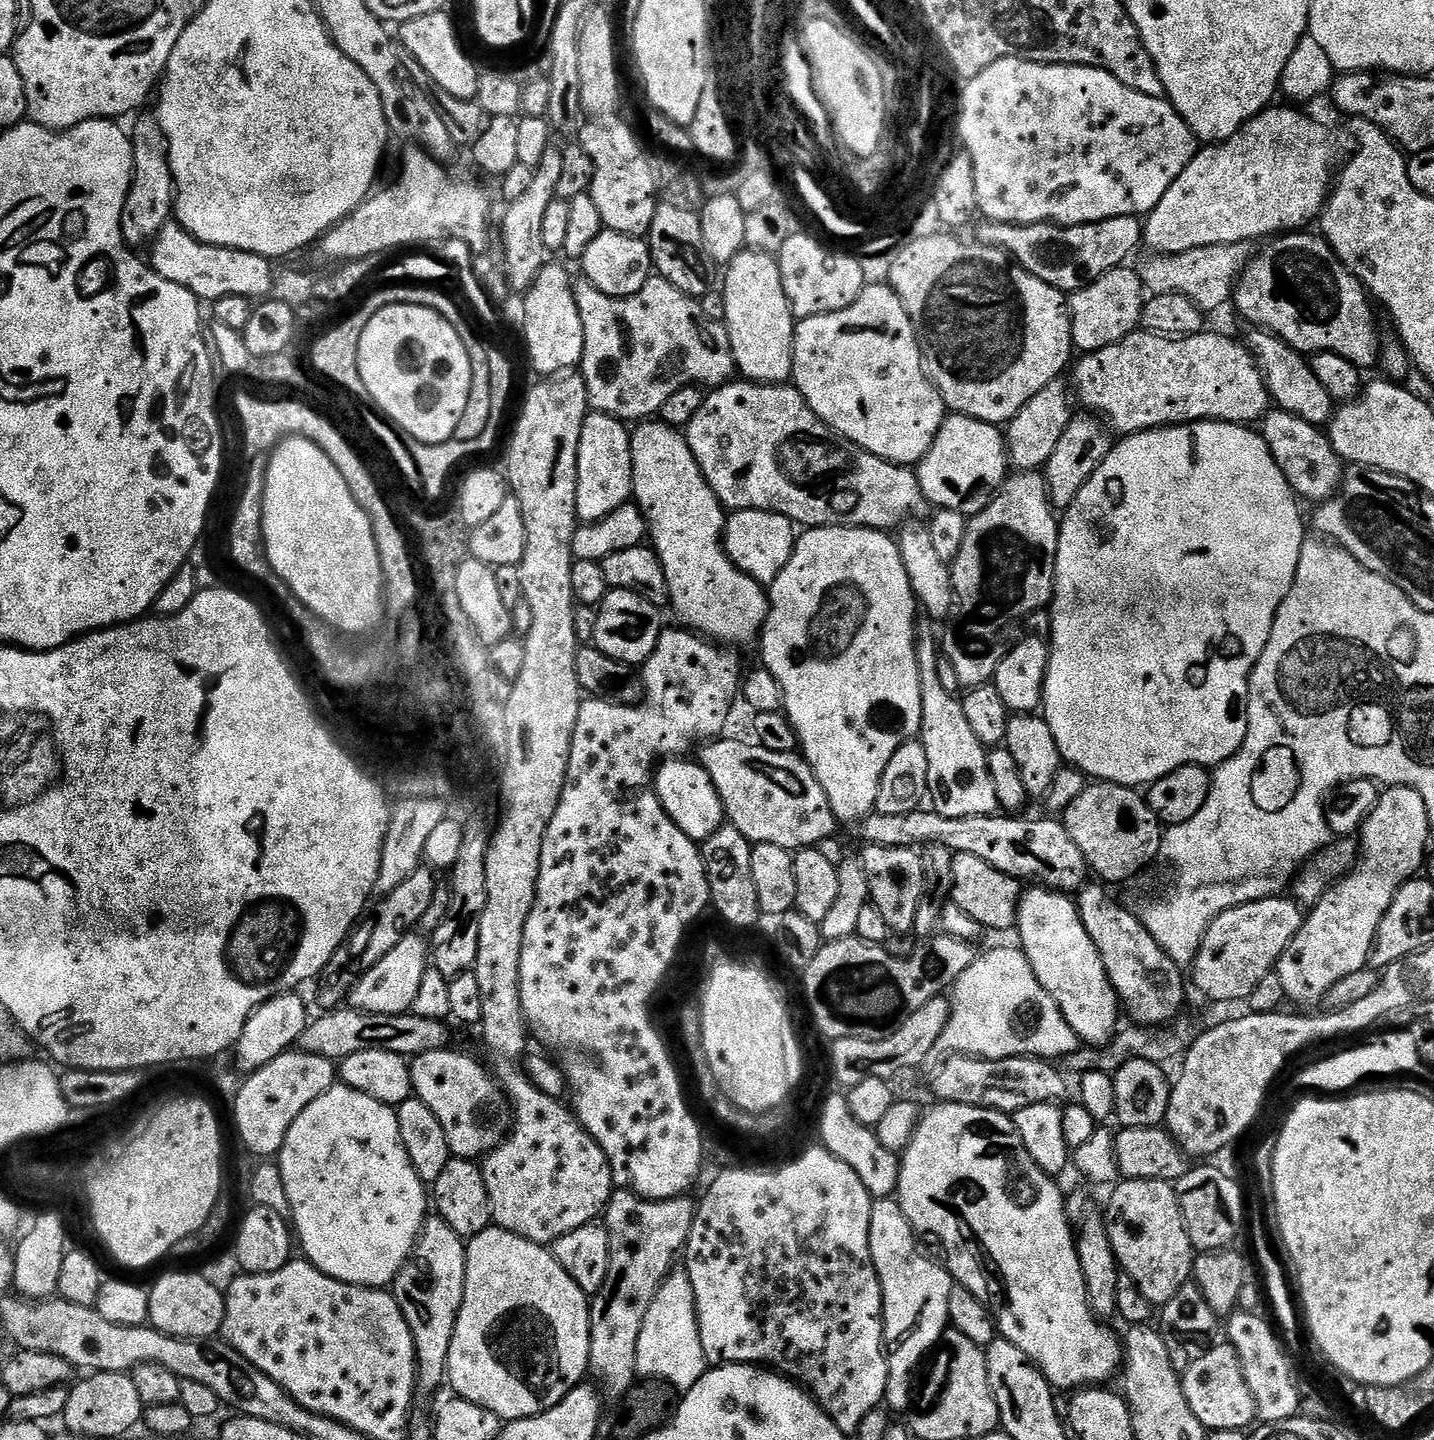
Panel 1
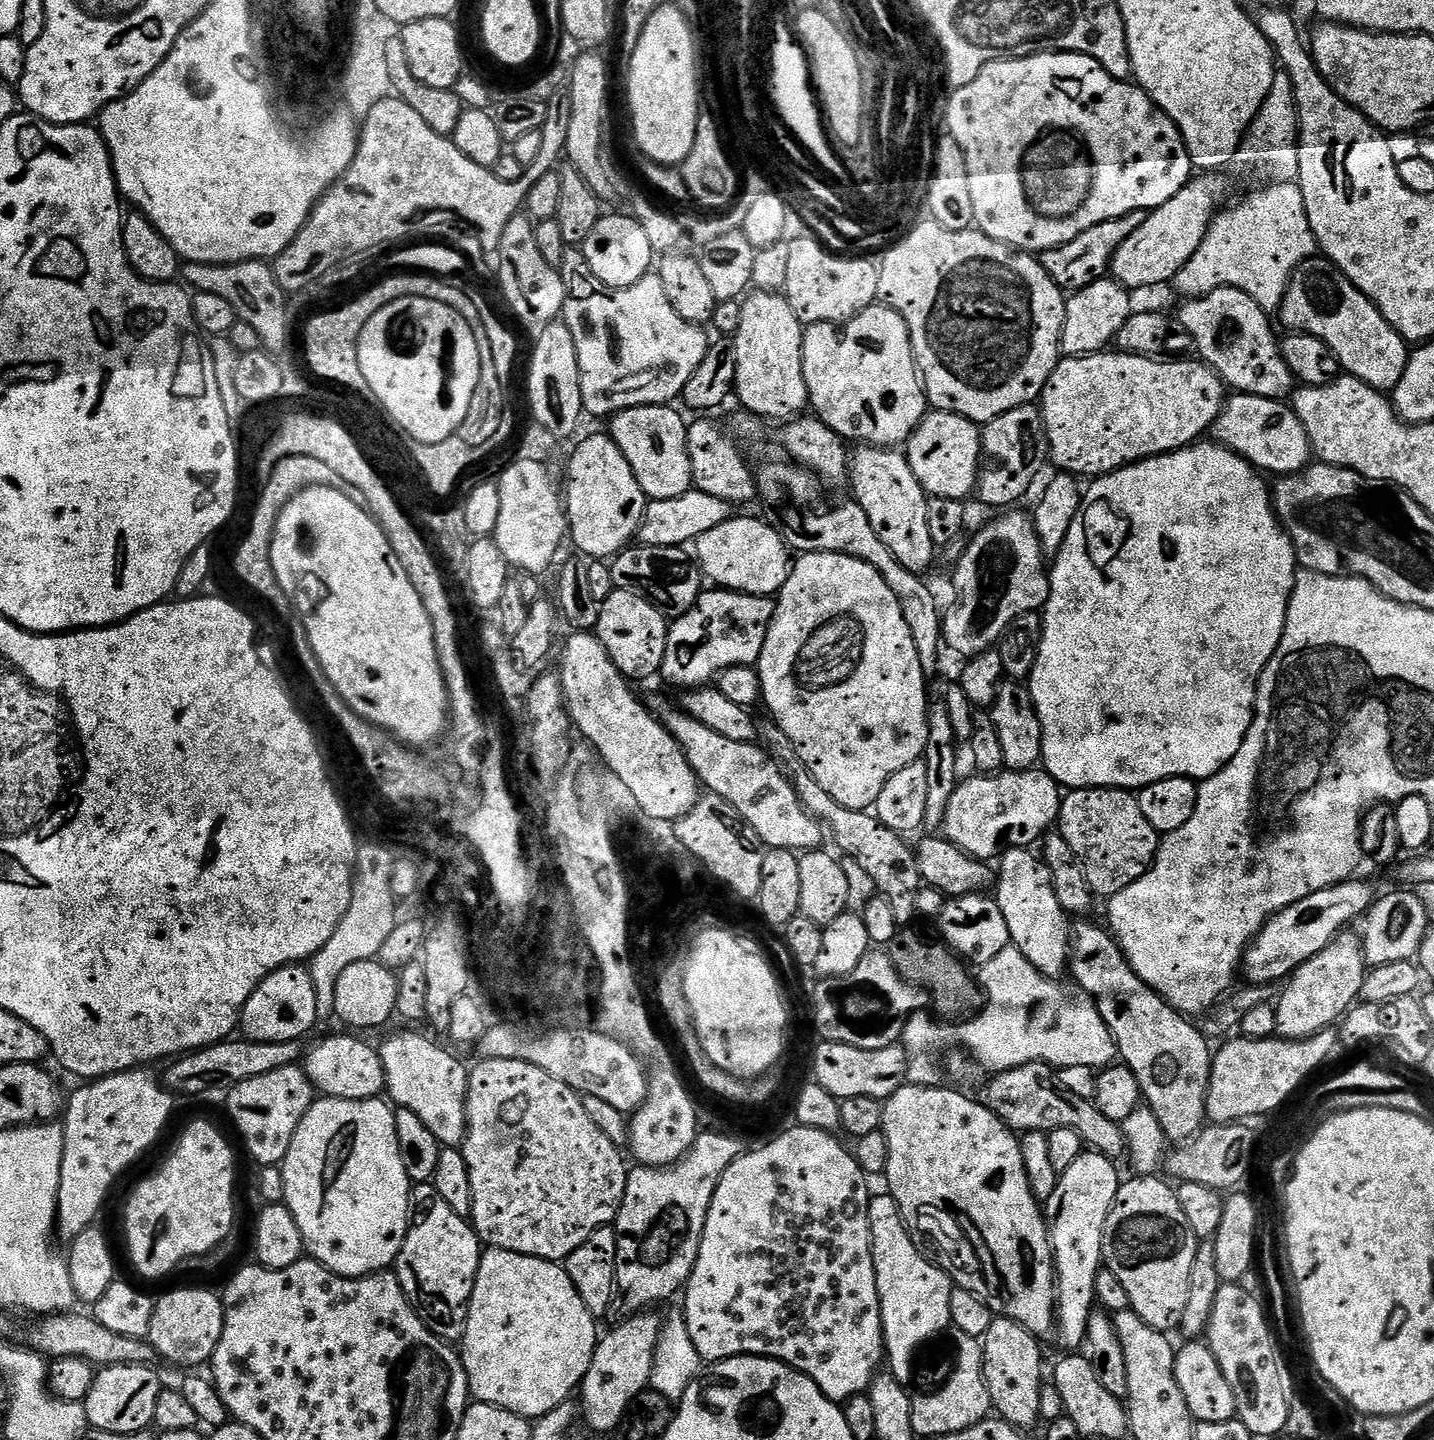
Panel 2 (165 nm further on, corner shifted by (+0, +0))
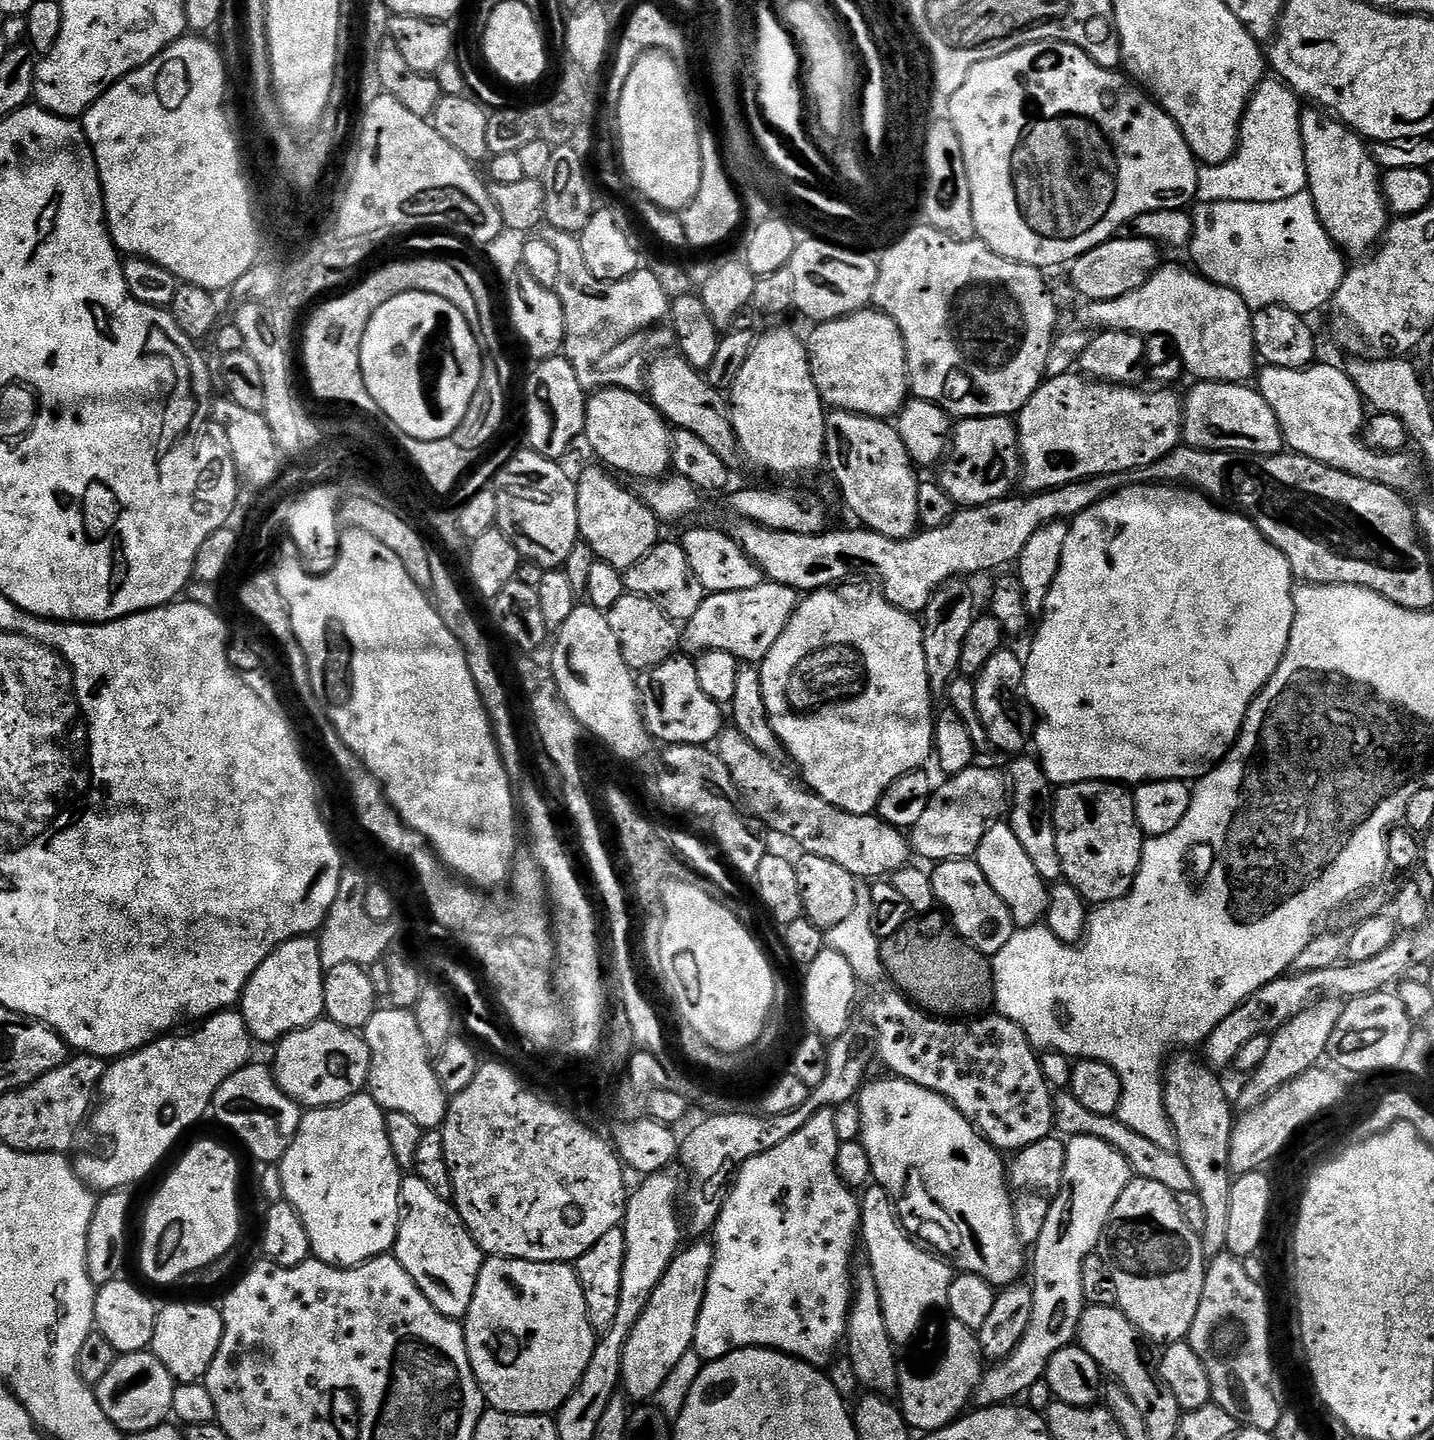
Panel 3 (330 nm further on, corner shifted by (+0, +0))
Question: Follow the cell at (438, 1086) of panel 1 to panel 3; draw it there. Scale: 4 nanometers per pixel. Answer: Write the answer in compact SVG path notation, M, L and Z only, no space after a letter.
M377 1007L370 1022L362 1030L368 1043L370 1070L367 1087L370 1095L380 1104L385 1113L397 1112L414 1118L425 1130L436 1130L443 1125L450 1098L438 1082L433 1057L428 1055L426 1041L418 1028L415 1014L406 1008Z

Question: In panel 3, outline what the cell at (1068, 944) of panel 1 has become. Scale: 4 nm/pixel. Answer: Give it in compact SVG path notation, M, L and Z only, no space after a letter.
M1011 823L989 824L974 859L982 874L986 874L986 882L990 882L994 894L998 894L998 898L1002 898L1010 910L1013 925L1030 928L1041 923L1050 888L1038 874L1034 862L1030 862L1026 850L1022 850L1022 842L1018 842L1018 834L1014 834Z

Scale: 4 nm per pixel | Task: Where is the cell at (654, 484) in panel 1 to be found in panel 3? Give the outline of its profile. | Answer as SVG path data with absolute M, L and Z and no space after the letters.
M602 388L593 391L584 405L583 435L588 436L596 451L597 461L606 462L612 470L624 468L628 476L660 478L672 468L672 433L656 407L643 395L627 392L625 388Z

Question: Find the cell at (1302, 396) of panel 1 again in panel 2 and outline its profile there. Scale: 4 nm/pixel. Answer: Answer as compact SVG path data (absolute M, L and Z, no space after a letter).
M1219 288L1205 296L1189 299L1180 308L1180 324L1188 331L1189 338L1196 343L1196 348L1200 351L1197 352L1199 359L1214 369L1229 389L1245 396L1283 401L1293 395L1294 381L1292 372L1280 353L1278 336L1272 333L1272 324L1268 320L1271 320L1269 313L1264 312L1262 306L1258 306L1258 302L1250 298L1250 294L1237 288Z

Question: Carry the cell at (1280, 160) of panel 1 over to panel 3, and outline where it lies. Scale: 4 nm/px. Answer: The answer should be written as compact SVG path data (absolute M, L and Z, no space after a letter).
M1113 238L1105 244L1099 244L1094 250L1072 261L1070 265L1072 284L1085 296L1085 301L1113 300L1130 294L1148 281L1161 263L1161 249L1152 241L1139 238L1120 239Z

